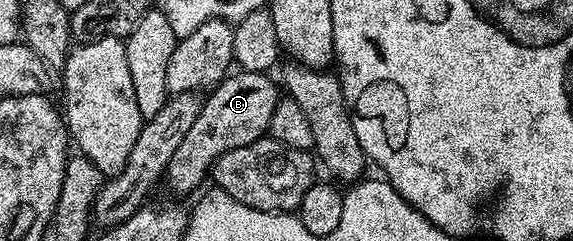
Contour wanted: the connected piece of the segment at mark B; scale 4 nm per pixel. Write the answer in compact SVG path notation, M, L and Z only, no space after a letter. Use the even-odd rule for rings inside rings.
M233 72L224 78L204 97L204 106L190 126L190 132L182 139L178 151L174 151L174 159L170 159L166 174L166 185L176 193L192 193L204 177L209 176L216 158L236 147L246 147L263 138L270 127L270 115L274 115L274 107L278 100L276 85L268 73Z

